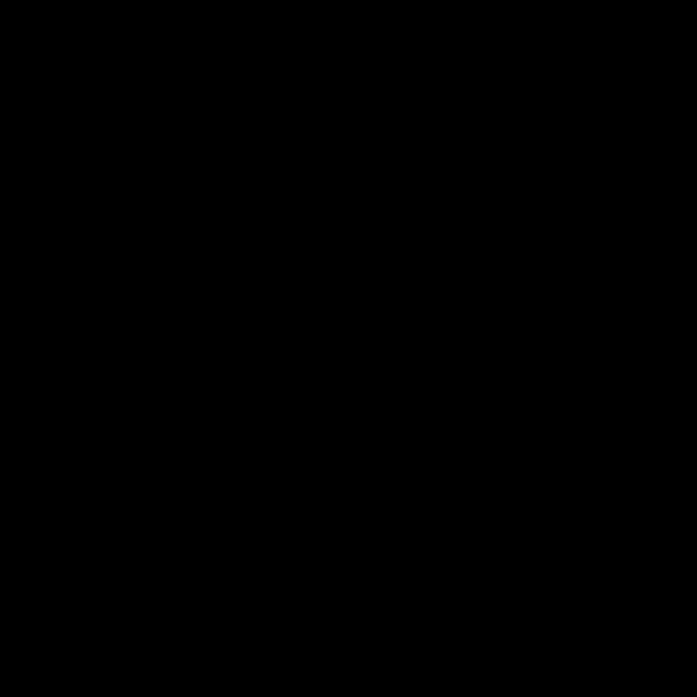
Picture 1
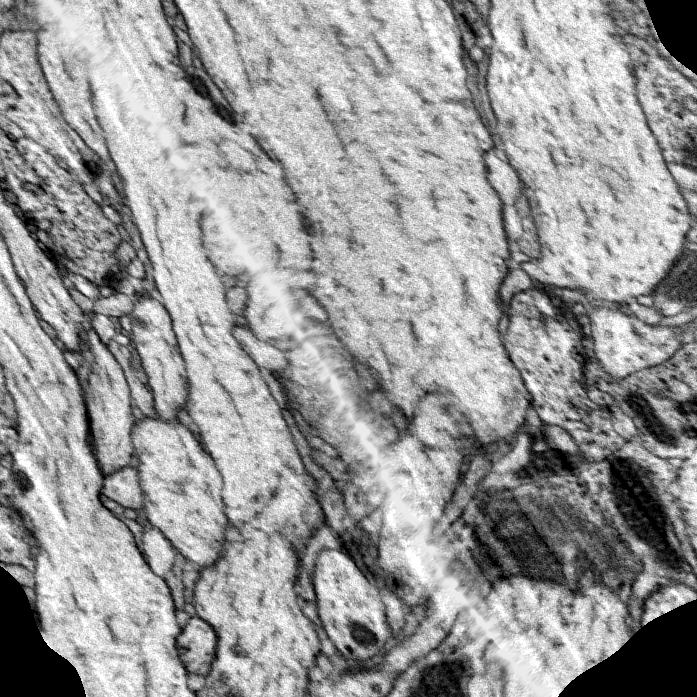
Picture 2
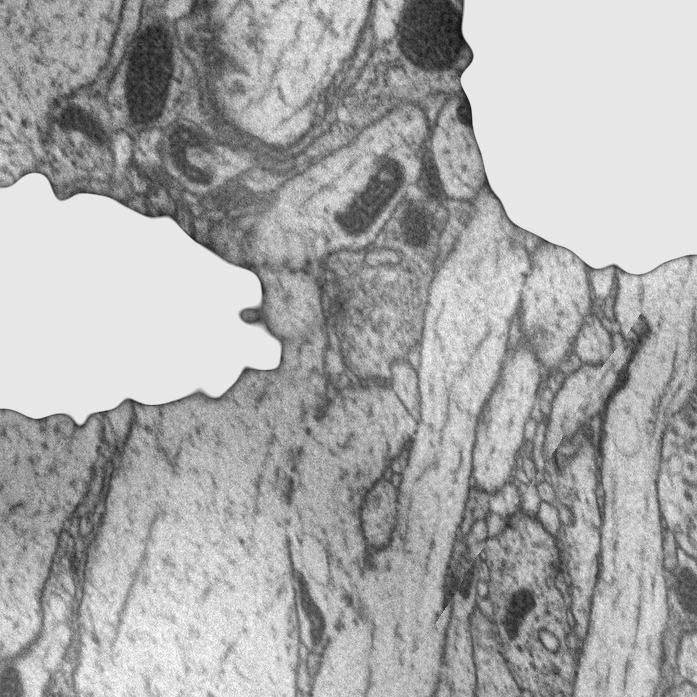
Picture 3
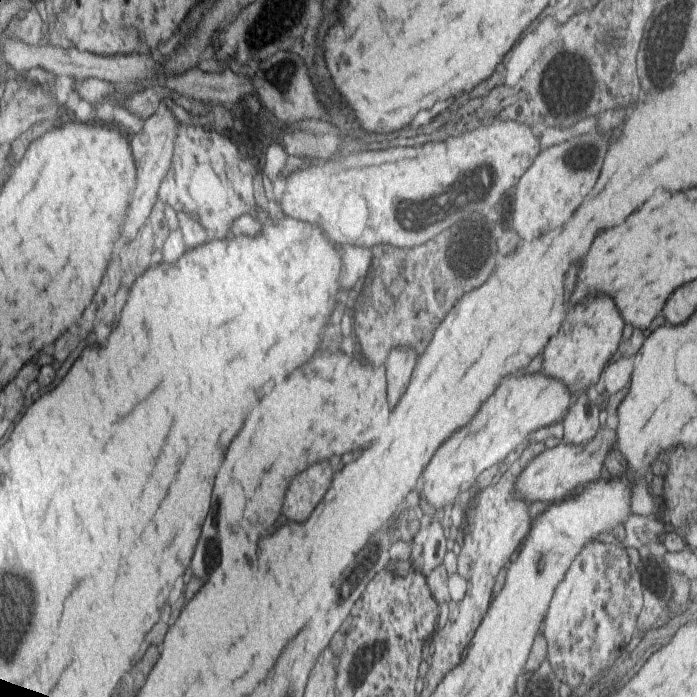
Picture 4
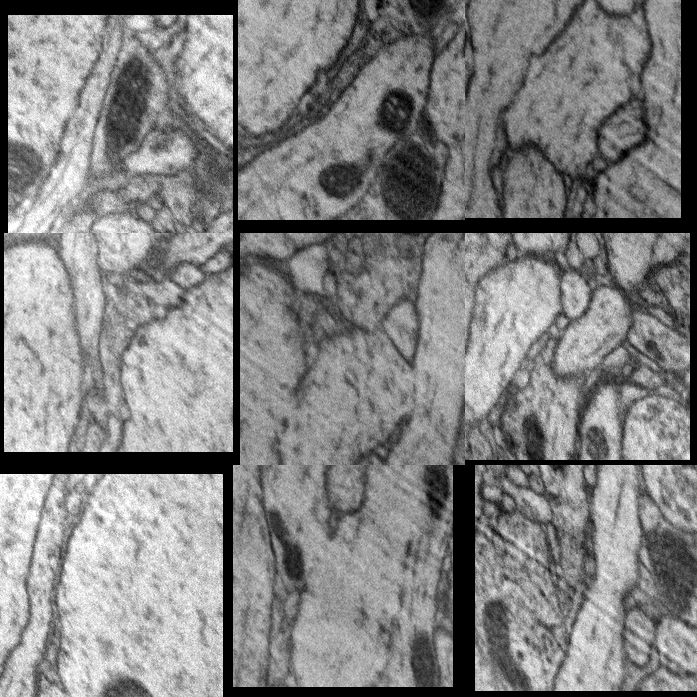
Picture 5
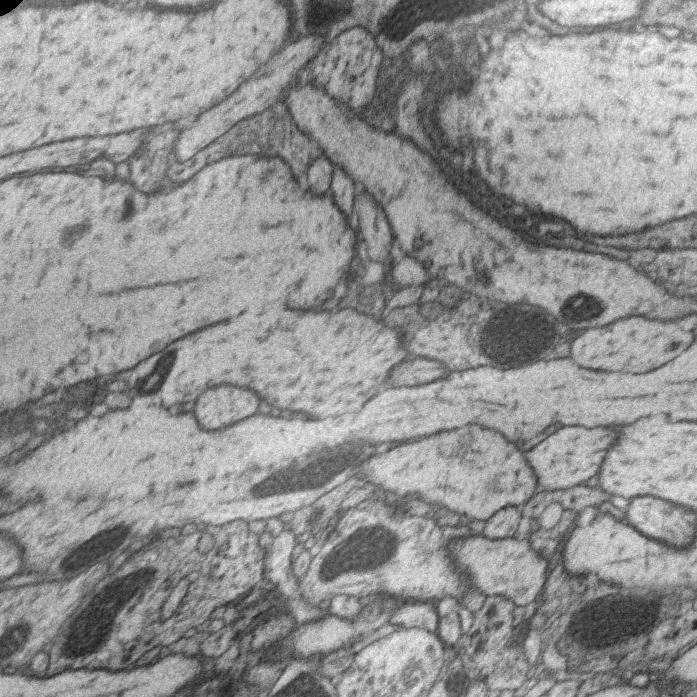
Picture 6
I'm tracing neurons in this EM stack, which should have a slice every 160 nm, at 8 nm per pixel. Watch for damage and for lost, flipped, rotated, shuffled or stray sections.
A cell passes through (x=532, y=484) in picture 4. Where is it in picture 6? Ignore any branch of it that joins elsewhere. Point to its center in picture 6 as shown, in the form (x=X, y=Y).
(x=505, y=565)

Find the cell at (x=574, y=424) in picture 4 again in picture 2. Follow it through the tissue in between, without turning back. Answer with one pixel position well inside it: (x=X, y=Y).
(x=121, y=485)

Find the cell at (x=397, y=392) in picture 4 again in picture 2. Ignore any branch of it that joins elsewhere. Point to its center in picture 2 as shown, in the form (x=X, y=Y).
(x=273, y=358)

